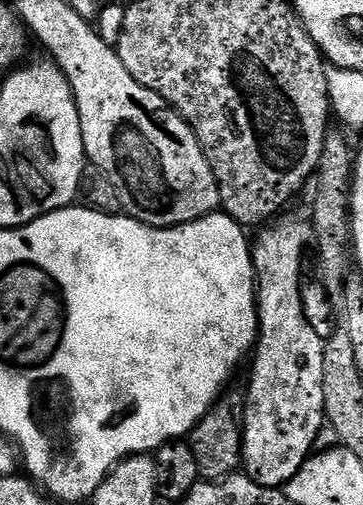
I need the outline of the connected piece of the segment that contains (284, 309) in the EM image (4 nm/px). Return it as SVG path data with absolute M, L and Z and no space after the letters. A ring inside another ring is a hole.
M308 220L306 221L281 221L278 225L270 224L268 227L262 228L261 233L251 245L253 254L253 271L255 274L255 292L257 295L257 344L251 354L251 362L253 361L253 374L249 377L249 394L243 397L243 447L241 448L241 459L243 462L244 472L252 479L256 485L262 485L264 489L281 489L289 482L299 471L299 467L303 467L303 463L314 452L316 437L321 429L327 425L324 409L323 397L323 353L326 342L323 337L317 334L317 329L311 322L305 318L305 301L301 298L301 268L305 265L305 252L312 246L315 241L314 228Z

